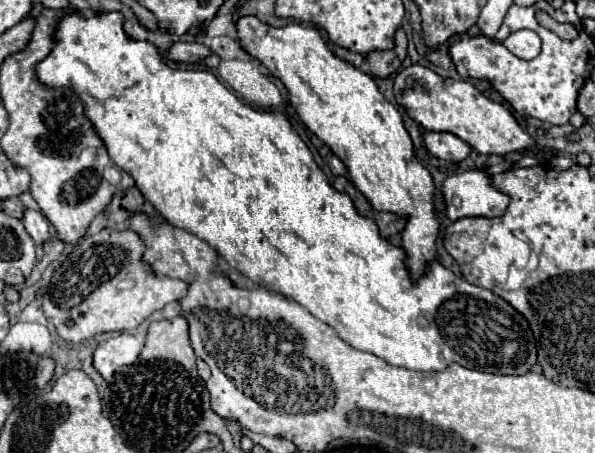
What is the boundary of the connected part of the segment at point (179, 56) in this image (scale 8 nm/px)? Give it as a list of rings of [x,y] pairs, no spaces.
[[[175,42],[169,50],[169,58],[175,62],[201,62],[211,54],[211,48],[199,42]]]

